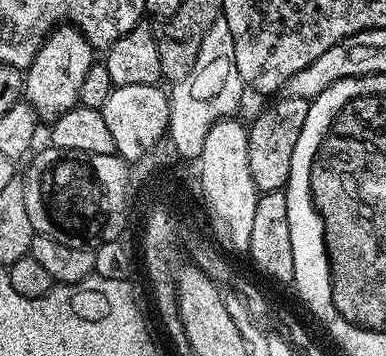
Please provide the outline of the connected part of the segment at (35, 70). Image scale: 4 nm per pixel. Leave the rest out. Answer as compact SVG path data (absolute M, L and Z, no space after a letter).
M71 25L55 27L38 49L34 61L23 72L23 98L36 110L41 120L54 121L80 102L82 80L94 61L94 49L79 29Z

